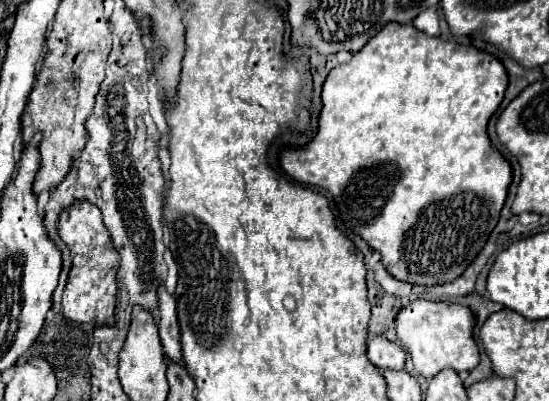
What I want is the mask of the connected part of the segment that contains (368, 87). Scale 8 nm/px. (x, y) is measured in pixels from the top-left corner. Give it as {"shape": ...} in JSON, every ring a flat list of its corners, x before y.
{"shape":[[388,24,384,32,378,32,368,44,352,56,348,64,336,66,330,70,324,86,322,86,322,110,318,114,318,130,312,136,312,140,306,146,284,146,278,152,278,164,280,168,294,178,300,184,314,184,318,188,324,188,332,194,336,208,340,212,340,220,348,230,358,234,368,242,368,246,374,252,380,252,382,266,400,282,408,284,420,284,426,288,446,284,456,280,468,264,478,256,478,252,484,248,488,234,494,230,500,210,504,206,508,184,512,180,512,168,510,164,490,146,486,124,488,118,494,114,498,104,504,98,504,90,508,84,508,76,504,66,490,54,478,52,470,46,458,46,452,42,442,42,438,38,430,38,422,32,416,32,410,24]]}

